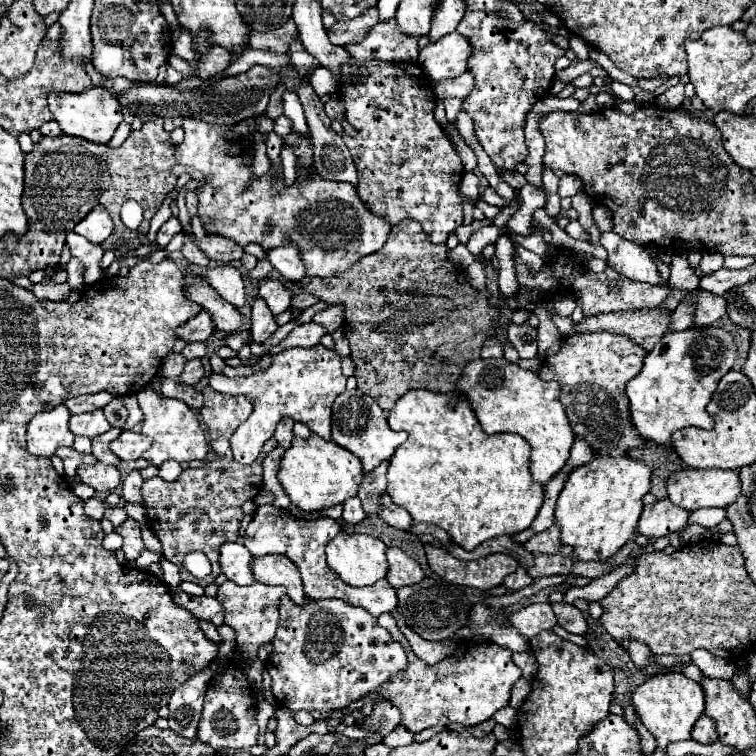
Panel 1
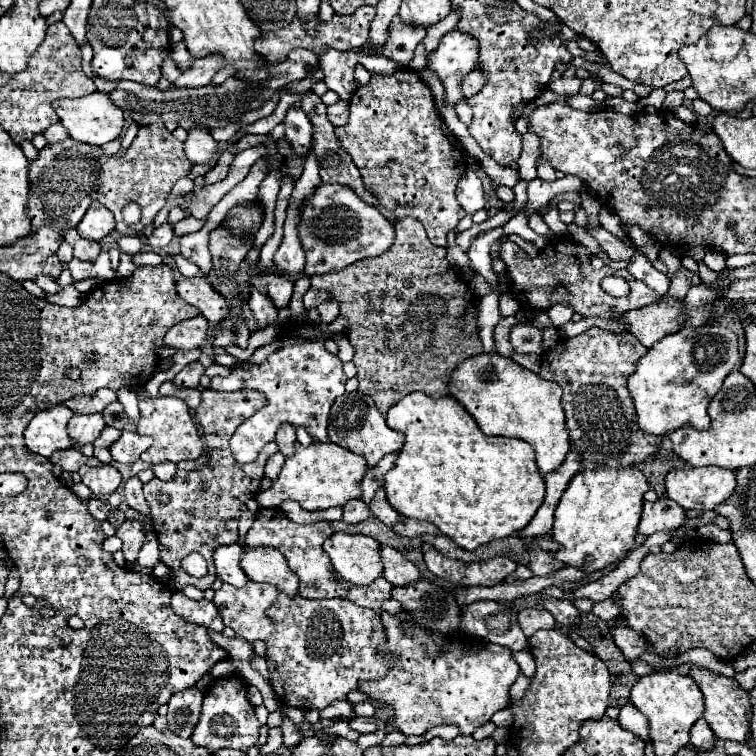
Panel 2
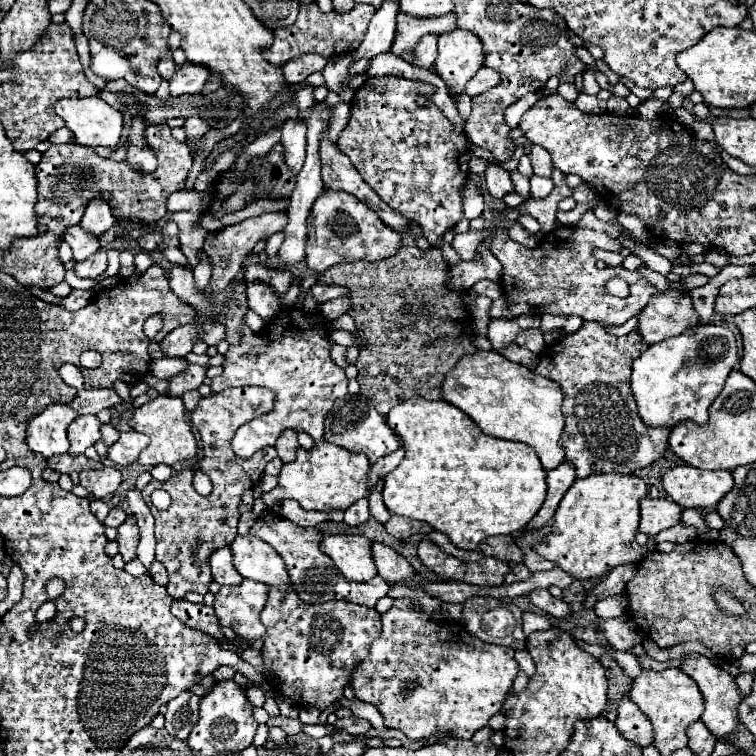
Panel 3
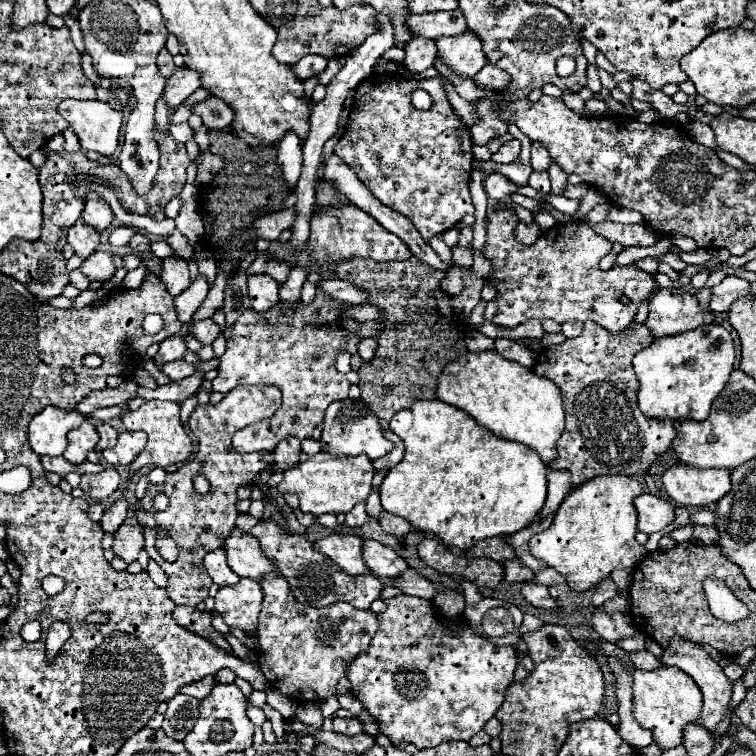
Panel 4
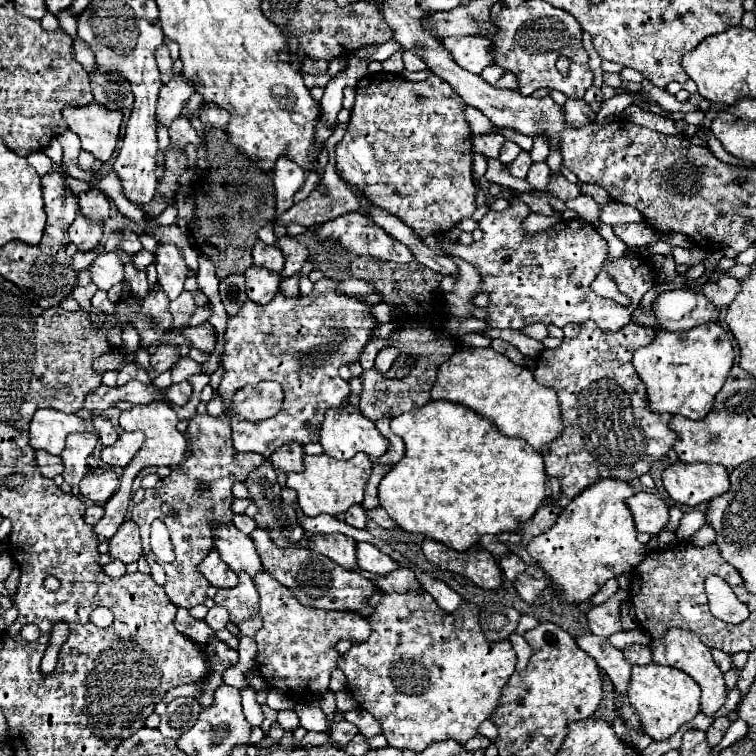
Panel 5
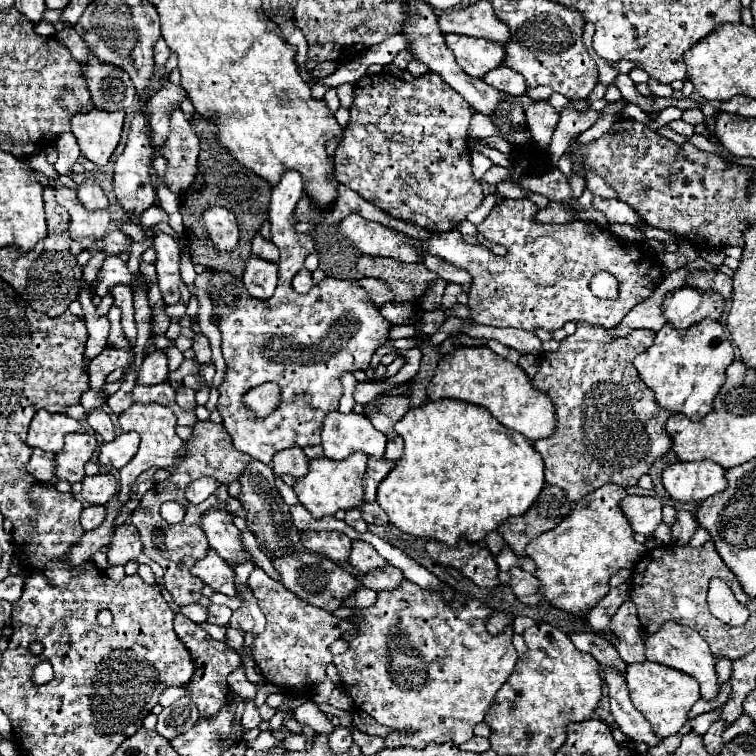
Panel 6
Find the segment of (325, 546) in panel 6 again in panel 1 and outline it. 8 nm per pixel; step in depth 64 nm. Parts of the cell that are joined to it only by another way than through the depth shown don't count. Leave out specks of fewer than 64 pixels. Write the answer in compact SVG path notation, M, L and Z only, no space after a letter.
M340 532L326 544L328 566L350 586L372 586L376 580L386 578L388 562L386 562L386 544L382 540L372 538L368 534L344 534Z

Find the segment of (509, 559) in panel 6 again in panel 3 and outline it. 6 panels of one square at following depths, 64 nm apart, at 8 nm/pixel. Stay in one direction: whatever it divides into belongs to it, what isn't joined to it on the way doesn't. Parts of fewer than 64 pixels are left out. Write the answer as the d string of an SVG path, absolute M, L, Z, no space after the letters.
M510 564L510 574L506 574L506 584L522 582L522 580L526 580L530 576L532 576L532 572L524 564Z

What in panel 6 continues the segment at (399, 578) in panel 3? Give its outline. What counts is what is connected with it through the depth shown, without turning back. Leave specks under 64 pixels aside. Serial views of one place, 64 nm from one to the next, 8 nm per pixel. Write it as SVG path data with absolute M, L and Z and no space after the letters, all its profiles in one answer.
M354 540L350 552L350 564L360 572L370 572L374 568L384 568L388 562L366 542Z

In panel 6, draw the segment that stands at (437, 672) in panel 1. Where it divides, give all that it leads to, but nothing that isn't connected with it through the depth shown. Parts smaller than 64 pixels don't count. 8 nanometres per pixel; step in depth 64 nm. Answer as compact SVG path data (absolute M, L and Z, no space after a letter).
M402 580L402 584L394 590L378 592L376 604L354 610L350 620L358 624L358 632L350 632L350 636L344 636L344 640L348 640L348 650L334 656L344 692L352 698L356 708L372 716L378 724L386 724L392 730L416 730L414 736L400 736L398 732L388 734L384 738L386 748L426 748L426 744L430 742L462 744L474 736L474 726L484 720L496 692L508 680L510 672L514 672L518 660L512 644L512 626L496 636L490 636L486 632L486 620L488 616L492 616L492 612L494 610L486 604L462 592L454 592L454 598L446 602L440 590L420 588L410 580Z

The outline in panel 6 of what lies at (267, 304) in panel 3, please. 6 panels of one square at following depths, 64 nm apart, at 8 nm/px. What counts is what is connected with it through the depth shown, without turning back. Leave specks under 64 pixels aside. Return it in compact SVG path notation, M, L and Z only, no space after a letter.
M250 256L244 266L242 282L244 288L250 292L250 296L258 300L268 300L274 294L278 280L278 266L270 264L268 260L262 260L260 256Z

